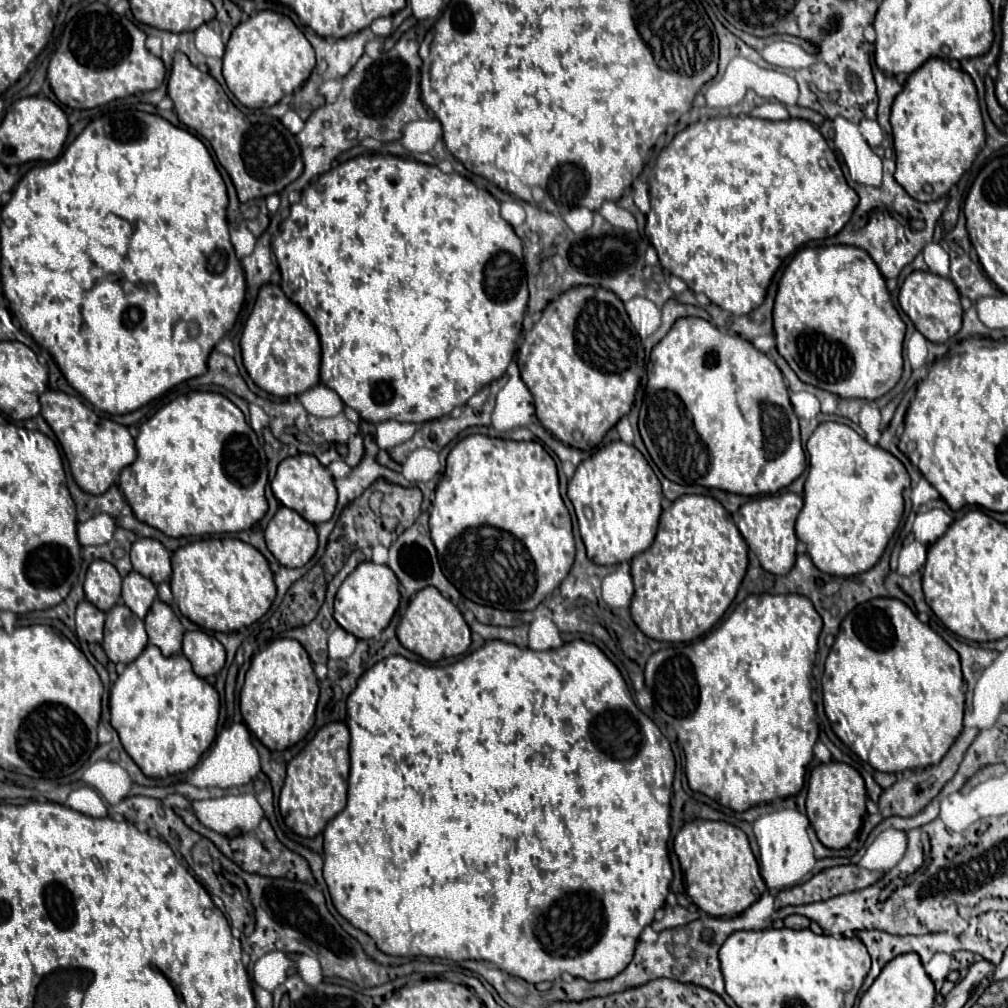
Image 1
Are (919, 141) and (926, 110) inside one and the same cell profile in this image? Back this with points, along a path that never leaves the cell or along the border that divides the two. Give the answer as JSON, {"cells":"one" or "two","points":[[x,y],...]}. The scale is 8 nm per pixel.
{"cells":"one","points":[[921,139]]}

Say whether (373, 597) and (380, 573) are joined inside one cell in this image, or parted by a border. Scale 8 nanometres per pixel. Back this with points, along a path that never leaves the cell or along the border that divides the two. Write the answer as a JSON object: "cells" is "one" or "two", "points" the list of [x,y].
{"cells":"one","points":[[381,583]]}

